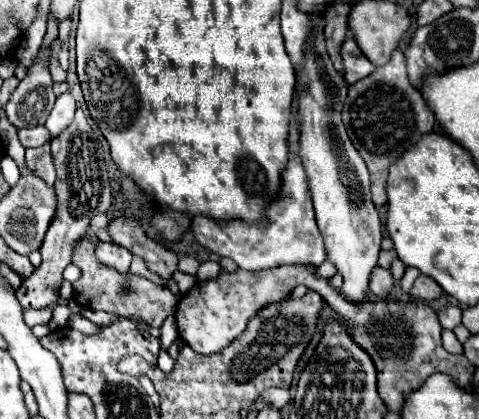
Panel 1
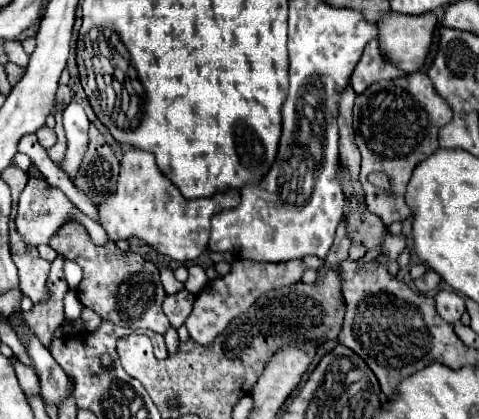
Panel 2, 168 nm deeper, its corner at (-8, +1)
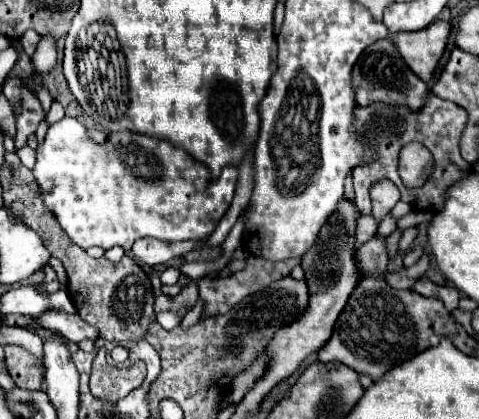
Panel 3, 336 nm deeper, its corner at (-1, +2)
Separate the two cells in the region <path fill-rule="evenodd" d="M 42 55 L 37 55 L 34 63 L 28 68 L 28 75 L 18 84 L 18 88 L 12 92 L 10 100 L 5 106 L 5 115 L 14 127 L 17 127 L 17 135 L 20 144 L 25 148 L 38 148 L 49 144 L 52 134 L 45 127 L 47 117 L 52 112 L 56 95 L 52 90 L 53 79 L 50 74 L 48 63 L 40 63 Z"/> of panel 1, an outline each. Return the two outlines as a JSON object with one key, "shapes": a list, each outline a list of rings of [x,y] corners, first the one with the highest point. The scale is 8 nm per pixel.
{"shapes":[[[[37,55],[34,63],[28,68],[28,75],[18,84],[18,88],[12,92],[10,100],[5,106],[5,115],[17,129],[45,125],[47,117],[52,112],[53,104],[56,102],[56,95],[52,90],[53,79],[50,74],[48,63],[40,63],[42,55]]],[[[45,125],[17,129],[17,135],[20,144],[25,148],[43,147],[43,145],[49,144],[53,138]]]]}

